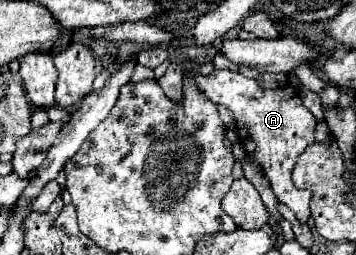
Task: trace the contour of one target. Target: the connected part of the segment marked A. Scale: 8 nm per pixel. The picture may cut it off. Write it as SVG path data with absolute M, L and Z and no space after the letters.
M214 70L210 76L196 74L196 84L214 104L224 104L234 112L244 150L262 166L276 198L284 202L300 222L306 222L310 218L312 192L298 190L292 184L292 168L300 152L304 152L306 146L314 144L316 118L304 108L298 90L294 90L292 86L264 90L256 80L232 70Z

